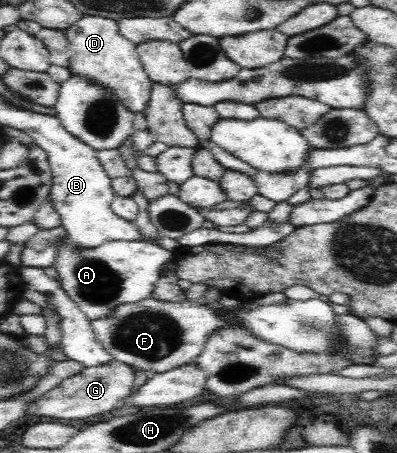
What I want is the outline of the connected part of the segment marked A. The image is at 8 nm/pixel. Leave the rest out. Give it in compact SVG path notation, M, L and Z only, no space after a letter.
M67 240L59 243L59 254L53 265L61 279L62 289L68 297L84 312L88 320L98 320L110 316L110 312L116 307L135 304L147 300L153 296L155 285L158 283L161 269L166 262L173 261L173 252L161 248L157 244L139 240L110 240L96 249L76 249L74 245L68 245Z

